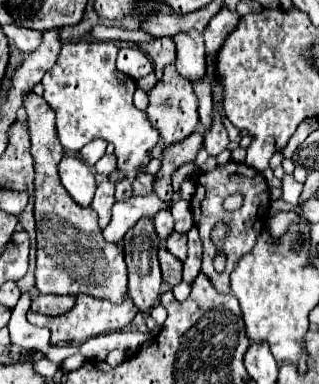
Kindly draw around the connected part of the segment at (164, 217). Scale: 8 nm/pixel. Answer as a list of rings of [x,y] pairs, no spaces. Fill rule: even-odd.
[[[159,211],[157,217],[153,217],[153,223],[155,223],[155,229],[157,229],[157,235],[161,241],[165,241],[171,231],[173,231],[173,217],[169,211]]]

